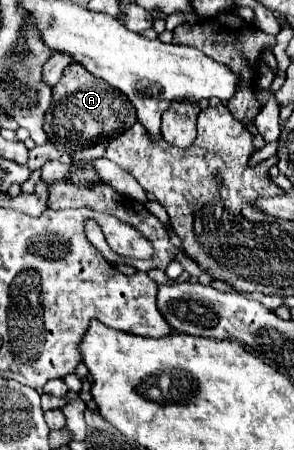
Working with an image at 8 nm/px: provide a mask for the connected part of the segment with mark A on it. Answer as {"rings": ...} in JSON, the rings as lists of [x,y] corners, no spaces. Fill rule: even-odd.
{"rings":[[[72,63],[64,71],[62,79],[52,87],[52,97],[54,107],[46,113],[44,131],[48,139],[66,153],[78,153],[82,149],[108,143],[138,119],[130,99],[126,99],[122,91],[116,91],[106,85],[106,81],[86,73],[86,69],[82,69],[78,63]]]}

